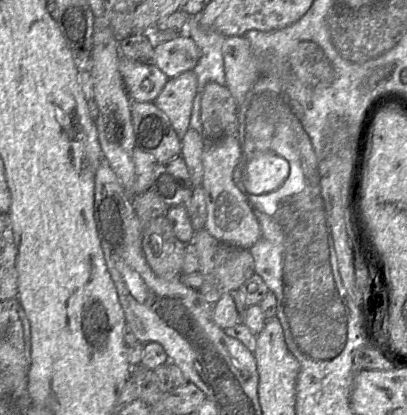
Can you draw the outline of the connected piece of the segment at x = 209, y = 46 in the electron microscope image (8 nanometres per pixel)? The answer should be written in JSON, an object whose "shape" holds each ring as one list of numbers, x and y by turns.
{"shape":[[189,16,188,35,196,42,201,57,193,69,197,77,197,93,194,98,190,128,198,132,203,131,201,120,201,98,204,87,209,82,226,86,226,73,222,46,226,36,213,30,203,28,199,16]]}

